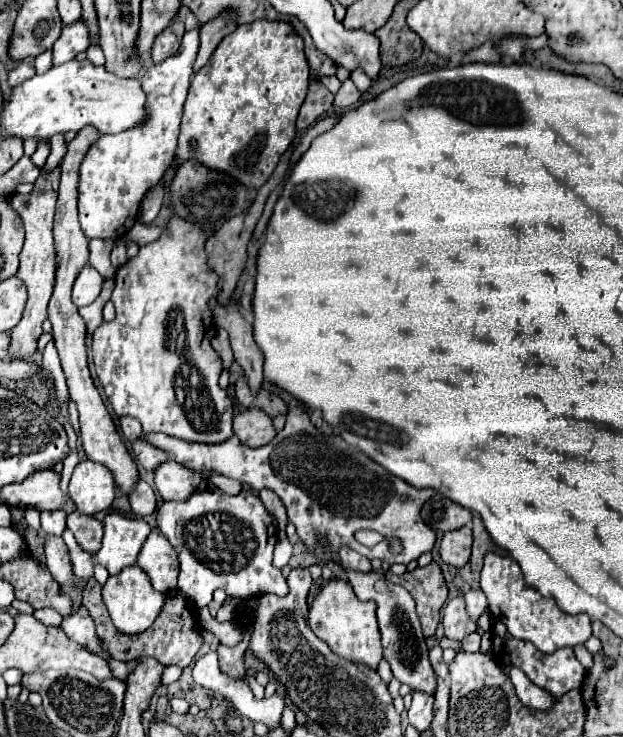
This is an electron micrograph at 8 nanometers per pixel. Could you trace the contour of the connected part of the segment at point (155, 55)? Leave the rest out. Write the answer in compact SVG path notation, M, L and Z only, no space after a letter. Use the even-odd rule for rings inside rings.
M175 16L171 20L171 24L153 42L153 48L151 48L153 62L161 62L161 60L169 58L171 54L175 54L179 50L179 46L181 46L183 34L185 34L185 26L179 20L179 16Z

